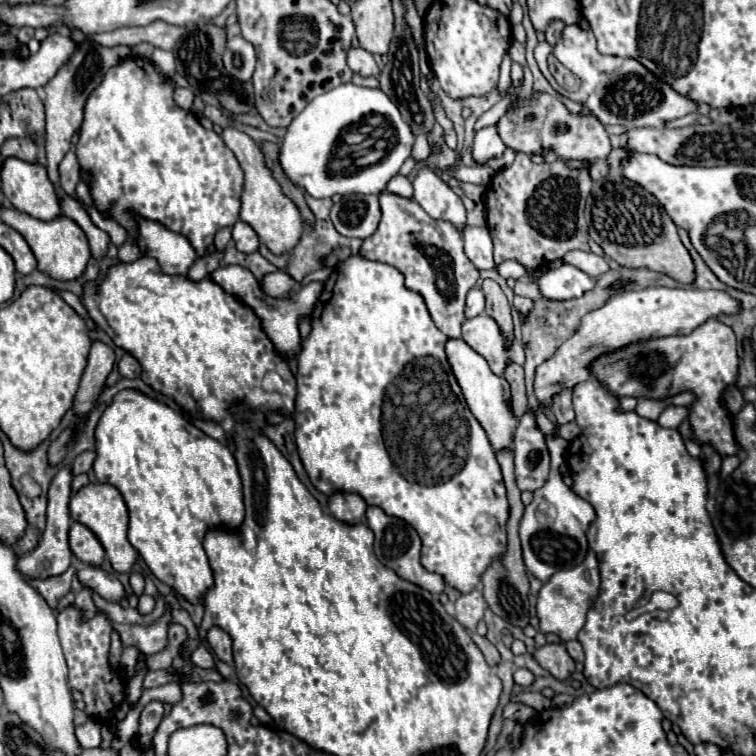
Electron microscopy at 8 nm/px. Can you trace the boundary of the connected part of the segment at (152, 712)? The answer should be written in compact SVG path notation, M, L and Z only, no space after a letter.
M149 702L143 712L141 712L141 726L139 726L139 732L137 732L137 740L141 744L141 748L149 748L149 742L151 742L151 736L157 728L157 724L161 722L161 716L163 716L165 708L161 702Z

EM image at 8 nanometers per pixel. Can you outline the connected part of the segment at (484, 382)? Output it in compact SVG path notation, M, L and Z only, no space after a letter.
M447 340L445 352L449 356L449 364L453 368L453 374L461 386L461 392L467 400L469 410L481 424L481 428L487 432L487 438L493 446L493 450L505 450L513 446L513 434L517 428L517 418L511 410L511 388L509 382L503 376L497 376L491 372L489 364L483 356L479 356L473 348L469 348L463 340Z

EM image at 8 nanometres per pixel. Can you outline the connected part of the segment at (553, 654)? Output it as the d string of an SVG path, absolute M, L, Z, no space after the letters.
M547 644L543 648L537 648L535 660L539 662L541 668L545 668L553 678L557 680L569 680L571 674L575 672L575 662L567 654L563 644Z

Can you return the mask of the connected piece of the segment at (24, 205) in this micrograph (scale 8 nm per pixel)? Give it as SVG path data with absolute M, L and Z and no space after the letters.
M7 158L1 166L1 190L11 206L23 214L29 214L37 220L55 220L61 216L59 200L53 192L53 184L49 184L47 172L41 164L29 164L19 158Z

